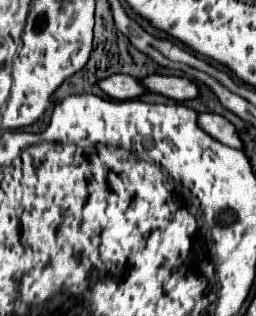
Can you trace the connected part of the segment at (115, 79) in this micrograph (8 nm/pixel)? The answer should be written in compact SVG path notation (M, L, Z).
M110 75L98 81L98 87L112 99L134 99L146 93L146 89L138 83L138 79L130 75Z

